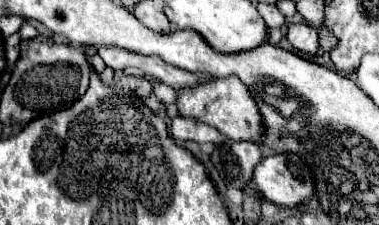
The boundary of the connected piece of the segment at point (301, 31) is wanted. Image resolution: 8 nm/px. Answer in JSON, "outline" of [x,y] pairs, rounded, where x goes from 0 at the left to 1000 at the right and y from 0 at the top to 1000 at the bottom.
{"outline":[[[768,102],[757,111],[757,173],[778,218],[794,218],[805,236],[836,236],[842,182],[836,182],[836,138],[815,120],[810,102]]]}

